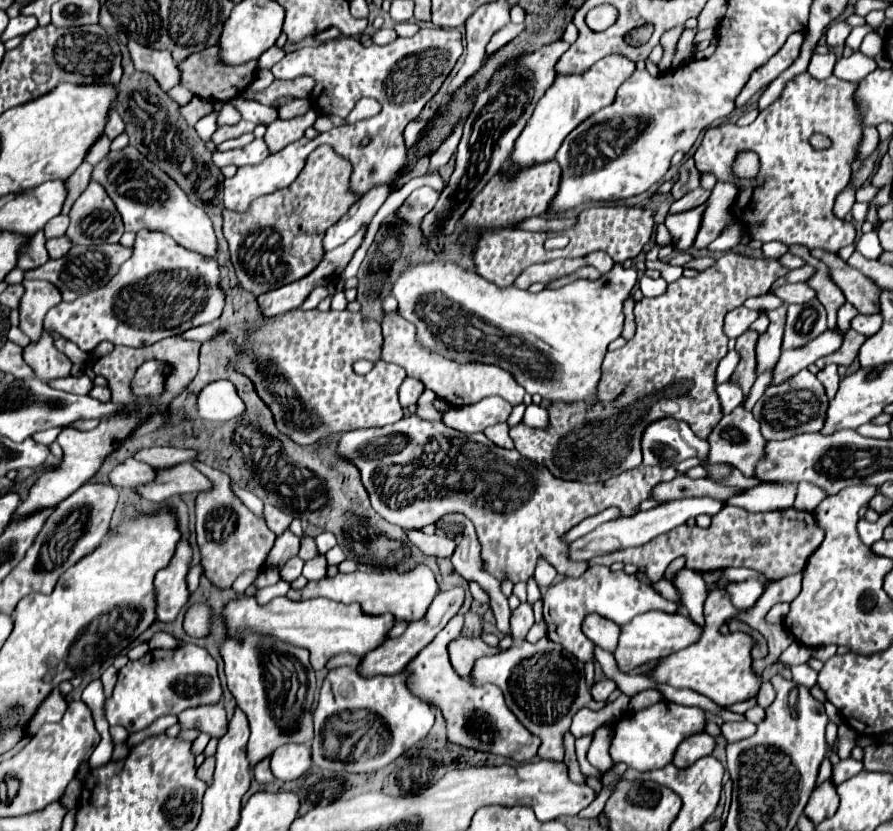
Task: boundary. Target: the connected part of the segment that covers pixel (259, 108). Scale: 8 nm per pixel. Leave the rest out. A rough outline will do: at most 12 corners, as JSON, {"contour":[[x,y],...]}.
{"contour":[[235,97],[231,105],[241,113],[243,119],[255,125],[267,125],[277,119],[273,107]]}

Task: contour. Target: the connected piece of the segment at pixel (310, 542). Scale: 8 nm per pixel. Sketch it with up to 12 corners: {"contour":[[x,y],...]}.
{"contour":[[301,537],[299,557],[309,561],[319,555],[315,539]]}

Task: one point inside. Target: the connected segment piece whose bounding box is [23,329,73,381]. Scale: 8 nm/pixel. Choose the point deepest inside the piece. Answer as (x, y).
(48, 363)

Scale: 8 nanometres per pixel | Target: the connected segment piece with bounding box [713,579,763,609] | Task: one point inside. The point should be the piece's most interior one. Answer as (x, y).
(744, 594)

